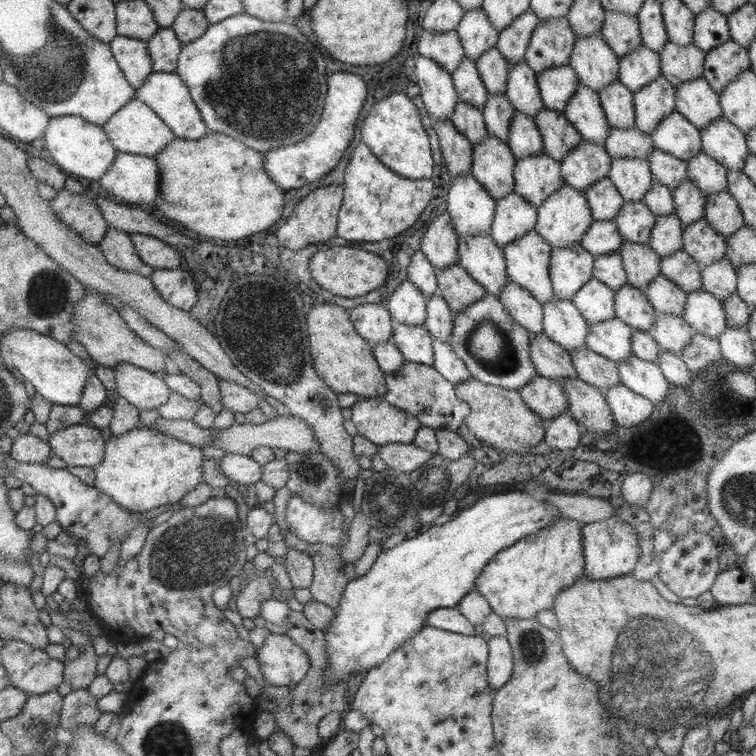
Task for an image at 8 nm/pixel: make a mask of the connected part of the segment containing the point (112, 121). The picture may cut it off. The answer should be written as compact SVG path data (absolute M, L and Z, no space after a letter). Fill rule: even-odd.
M134 97L102 126L117 151L155 157L164 146L176 139L173 130L142 100Z

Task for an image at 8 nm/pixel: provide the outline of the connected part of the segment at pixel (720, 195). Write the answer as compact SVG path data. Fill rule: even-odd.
M724 189L707 197L705 219L725 239L745 224L738 201Z

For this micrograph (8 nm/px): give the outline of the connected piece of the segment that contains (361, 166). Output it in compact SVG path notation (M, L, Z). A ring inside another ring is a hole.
M360 142L352 152L344 175L345 189L338 215L337 236L344 238L346 243L352 240L381 242L398 236L400 232L409 230L430 204L435 185L431 178L412 180L394 173L378 160L370 147Z

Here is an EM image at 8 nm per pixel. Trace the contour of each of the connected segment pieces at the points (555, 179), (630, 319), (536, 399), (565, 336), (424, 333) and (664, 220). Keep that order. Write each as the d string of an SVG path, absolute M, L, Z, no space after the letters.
M544 152L518 159L514 178L514 192L536 208L565 182L561 173L561 162Z
M626 283L615 292L615 317L633 329L647 331L656 322L658 312L644 295L643 289Z
M536 375L517 391L526 406L529 406L547 422L569 410L566 393L557 380L549 380Z
M553 295L543 305L543 333L568 352L582 349L589 327L571 300L561 300Z
M395 321L391 339L406 361L434 365L433 338L425 325L405 325Z
M676 213L655 215L656 223L650 236L648 245L663 258L683 249L683 227L680 217Z

